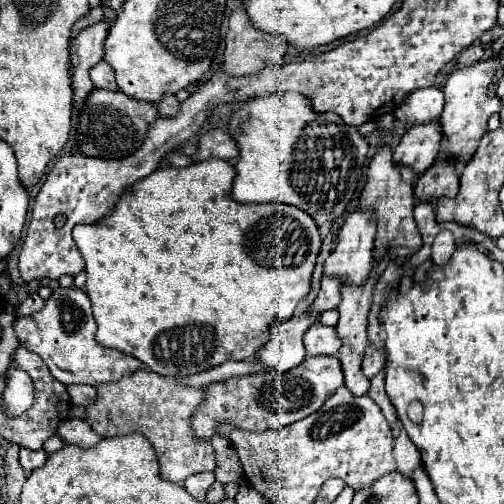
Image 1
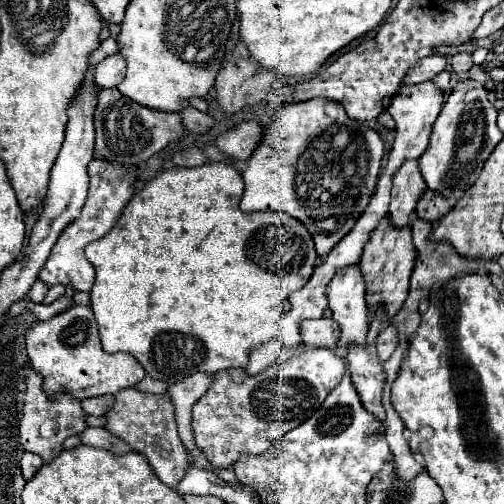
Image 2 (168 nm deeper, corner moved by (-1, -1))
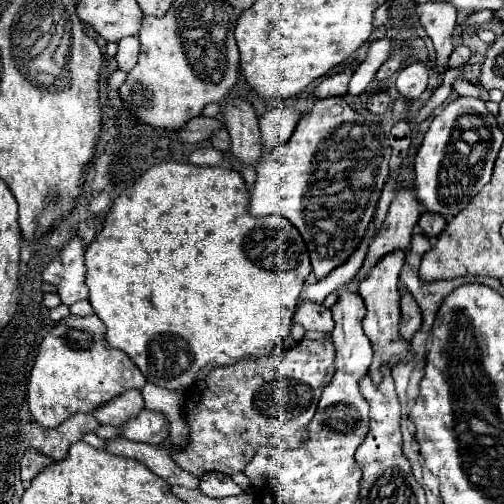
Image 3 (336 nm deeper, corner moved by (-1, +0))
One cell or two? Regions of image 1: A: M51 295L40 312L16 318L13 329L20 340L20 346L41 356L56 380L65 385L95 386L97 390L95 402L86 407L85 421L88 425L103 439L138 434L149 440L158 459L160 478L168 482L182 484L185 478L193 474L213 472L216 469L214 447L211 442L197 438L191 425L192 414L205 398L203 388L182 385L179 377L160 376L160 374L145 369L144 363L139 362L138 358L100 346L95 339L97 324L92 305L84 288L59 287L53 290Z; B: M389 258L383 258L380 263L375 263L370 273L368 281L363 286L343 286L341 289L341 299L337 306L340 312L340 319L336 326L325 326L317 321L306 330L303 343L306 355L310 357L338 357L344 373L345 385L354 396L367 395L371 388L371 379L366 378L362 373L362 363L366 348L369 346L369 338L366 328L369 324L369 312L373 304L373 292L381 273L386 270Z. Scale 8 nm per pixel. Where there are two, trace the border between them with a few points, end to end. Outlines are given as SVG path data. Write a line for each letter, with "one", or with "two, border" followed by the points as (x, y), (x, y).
A: two, border (144, 369), (138, 369), (131, 374), (122, 376), (117, 381), (107, 381), (95, 386)
B: two, border (335, 326), (341, 341), (336, 355)

